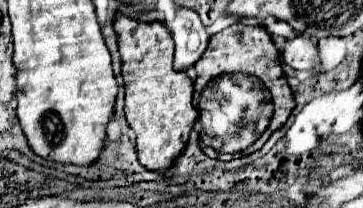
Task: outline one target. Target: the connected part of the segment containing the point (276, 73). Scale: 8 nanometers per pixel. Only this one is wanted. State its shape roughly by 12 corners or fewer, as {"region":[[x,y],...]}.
{"region":[[265,26],[211,36],[195,76],[253,72],[273,92],[269,138],[295,100]]}

